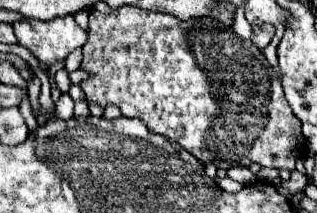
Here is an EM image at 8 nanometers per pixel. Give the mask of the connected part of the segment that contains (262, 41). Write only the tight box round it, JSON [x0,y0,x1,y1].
[252,25,274,49]

